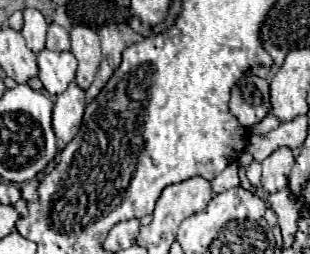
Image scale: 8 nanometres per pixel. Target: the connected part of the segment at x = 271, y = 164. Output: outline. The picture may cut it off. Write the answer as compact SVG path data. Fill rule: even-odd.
M278 148L262 162L262 188L268 194L274 194L288 186L288 176L294 164L290 148Z

